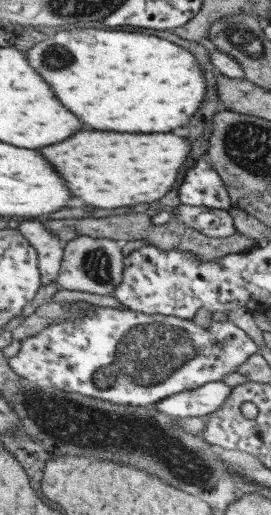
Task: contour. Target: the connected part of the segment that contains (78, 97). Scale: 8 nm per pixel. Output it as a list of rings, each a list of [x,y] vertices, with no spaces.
[[[75,27],[46,37],[45,41],[28,50],[30,65],[50,83],[56,97],[68,107],[84,125],[98,131],[120,133],[168,133],[186,125],[206,97],[206,77],[188,49],[144,33],[104,31]]]

